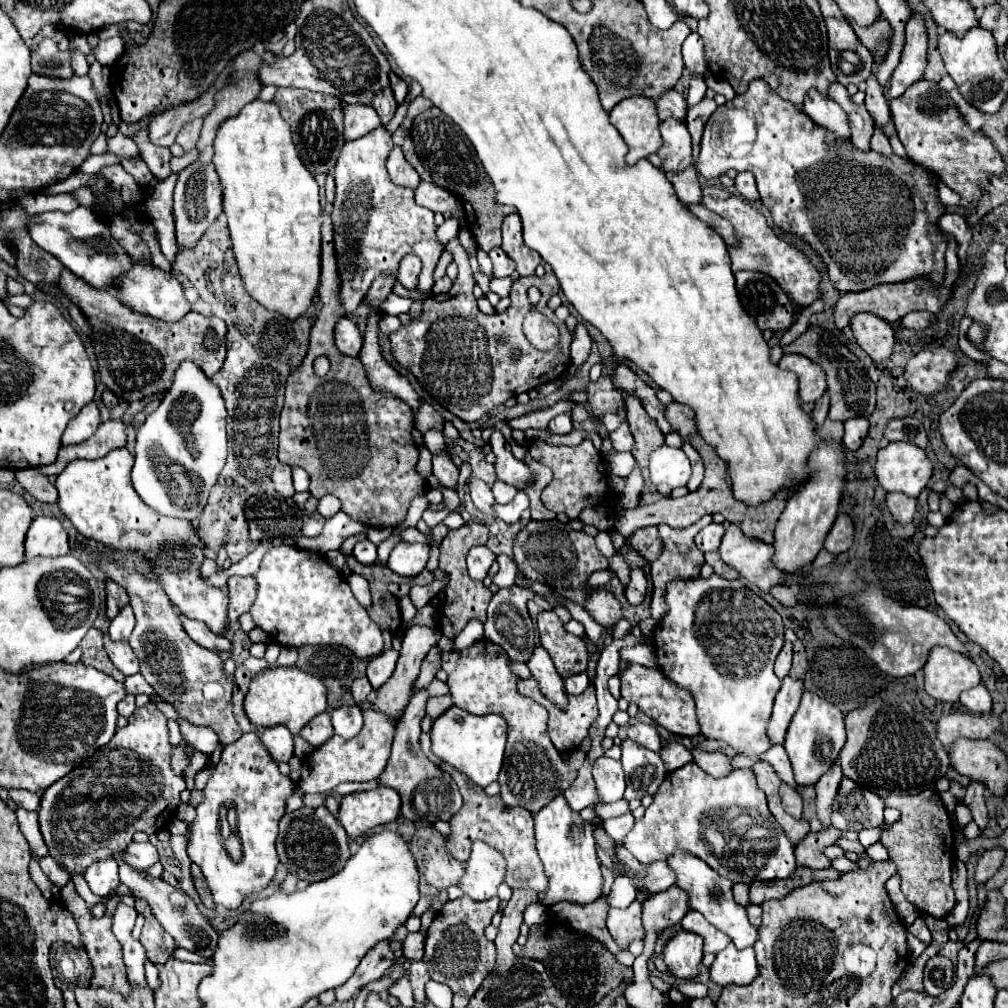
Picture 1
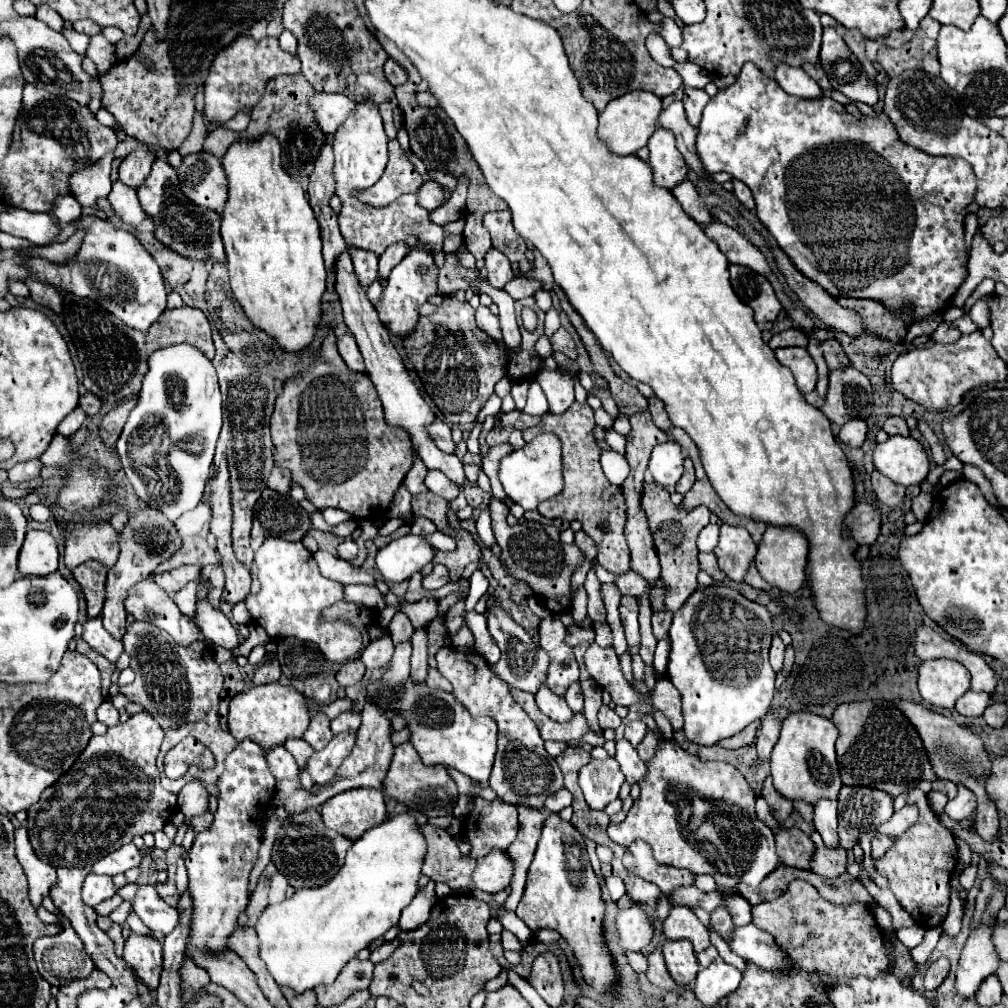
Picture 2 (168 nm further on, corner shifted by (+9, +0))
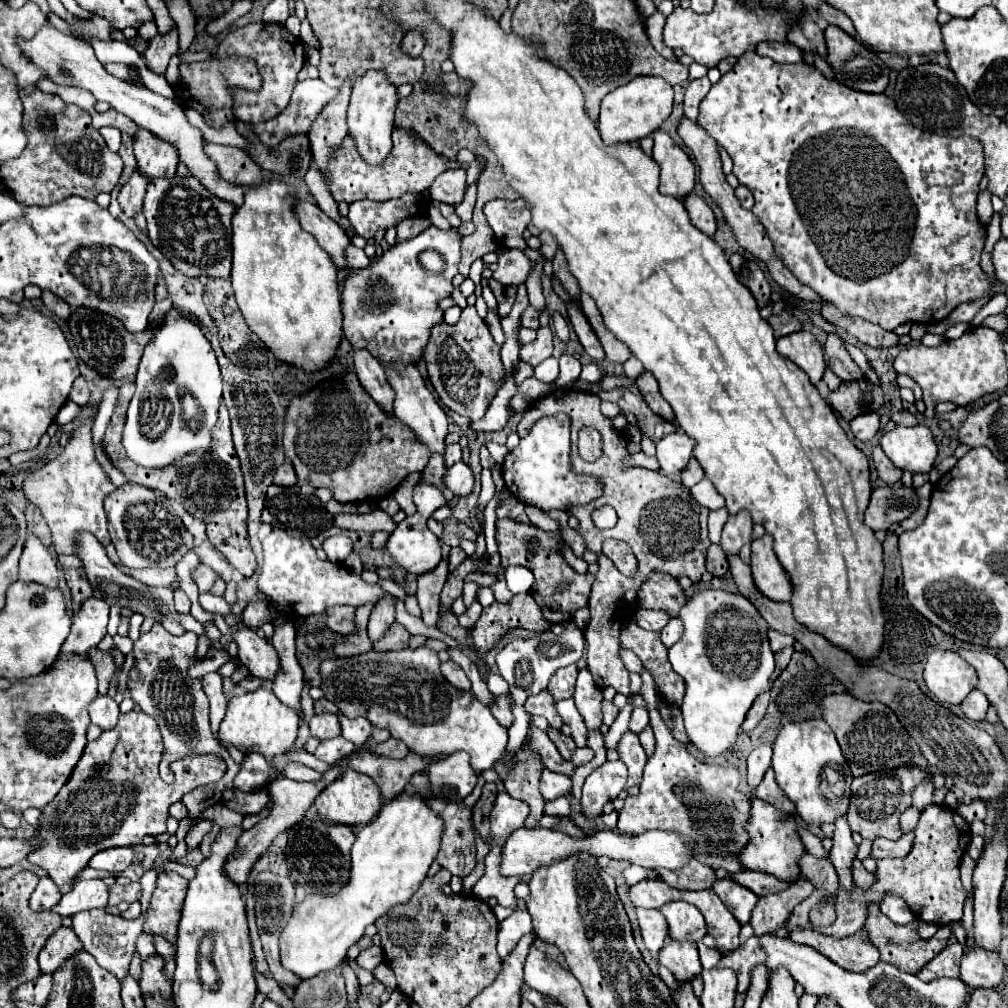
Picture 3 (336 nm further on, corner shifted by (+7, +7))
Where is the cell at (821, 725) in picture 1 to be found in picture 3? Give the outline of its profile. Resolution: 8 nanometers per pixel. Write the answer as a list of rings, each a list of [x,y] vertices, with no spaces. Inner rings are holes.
[[[824,719],[784,725],[772,747],[772,769],[776,773],[776,783],[796,805],[796,815],[800,815],[804,823],[822,827],[824,823],[834,823],[838,817],[846,817],[854,777],[832,729]]]

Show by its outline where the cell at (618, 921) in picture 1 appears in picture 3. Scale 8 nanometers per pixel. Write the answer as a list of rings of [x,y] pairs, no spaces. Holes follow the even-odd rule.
[[[636,909],[640,933],[646,943],[646,947],[652,951],[652,955],[658,955],[658,951],[664,947],[664,941],[668,937],[668,925],[666,919],[658,909]]]

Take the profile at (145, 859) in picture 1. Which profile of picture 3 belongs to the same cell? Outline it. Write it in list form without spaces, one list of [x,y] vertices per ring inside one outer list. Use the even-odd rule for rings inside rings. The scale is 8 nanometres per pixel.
[[[114,847],[114,849],[104,849],[102,853],[96,853],[90,859],[92,869],[108,871],[108,873],[120,873],[132,863],[132,847]]]

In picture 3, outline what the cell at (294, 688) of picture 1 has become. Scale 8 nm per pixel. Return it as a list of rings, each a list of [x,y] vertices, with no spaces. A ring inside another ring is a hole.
[[[256,689],[252,693],[236,695],[228,701],[226,717],[218,729],[218,737],[226,745],[234,745],[236,749],[250,753],[262,753],[268,761],[278,755],[284,755],[292,749],[298,735],[298,715],[294,709],[280,703],[280,699],[268,689]]]

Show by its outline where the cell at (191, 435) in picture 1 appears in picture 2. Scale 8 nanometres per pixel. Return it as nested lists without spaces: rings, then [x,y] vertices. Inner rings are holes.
[[[174,344],[156,350],[154,354],[150,354],[148,364],[150,370],[144,376],[138,406],[130,412],[116,448],[126,478],[130,480],[142,506],[156,508],[174,522],[184,512],[194,510],[202,502],[204,486],[210,478],[218,434],[222,428],[222,398],[212,362],[190,344]]]

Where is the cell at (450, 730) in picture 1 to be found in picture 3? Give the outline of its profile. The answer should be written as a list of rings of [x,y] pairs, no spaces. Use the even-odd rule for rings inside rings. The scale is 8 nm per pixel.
[[[420,645],[418,649],[398,649],[376,653],[374,649],[350,659],[328,659],[322,663],[322,693],[328,701],[338,707],[338,713],[354,719],[366,717],[374,727],[390,731],[394,739],[400,739],[408,745],[410,751],[420,755],[438,755],[438,753],[454,753],[466,751],[470,755],[470,765],[476,773],[486,771],[504,755],[508,729],[496,721],[490,713],[490,707],[482,705],[472,691],[458,691],[450,685],[440,673],[440,659],[436,651]]]

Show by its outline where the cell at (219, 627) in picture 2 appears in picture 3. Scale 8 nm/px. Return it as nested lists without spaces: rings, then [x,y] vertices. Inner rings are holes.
[[[238,627],[232,631],[234,641],[238,645],[238,659],[250,669],[254,677],[274,681],[274,677],[280,673],[280,659],[276,649],[262,637],[256,635],[256,631]]]

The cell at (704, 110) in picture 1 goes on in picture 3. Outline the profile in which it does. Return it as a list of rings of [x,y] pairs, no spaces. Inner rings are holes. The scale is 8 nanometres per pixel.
[[[700,77],[700,79],[692,79],[688,89],[686,89],[686,95],[684,95],[684,115],[692,121],[696,121],[698,117],[698,105],[700,101],[706,97],[706,93],[710,91],[712,83],[708,77]]]

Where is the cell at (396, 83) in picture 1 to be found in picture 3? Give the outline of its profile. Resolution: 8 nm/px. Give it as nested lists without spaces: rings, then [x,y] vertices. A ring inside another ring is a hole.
[[[412,29],[410,33],[404,35],[402,39],[402,49],[404,53],[412,55],[412,57],[418,57],[424,49],[424,37],[422,37],[422,31],[420,29]]]

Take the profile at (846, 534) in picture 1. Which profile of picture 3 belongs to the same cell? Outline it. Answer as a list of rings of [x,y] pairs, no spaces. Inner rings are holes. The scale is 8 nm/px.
[[[902,483],[878,487],[872,491],[872,499],[866,509],[866,525],[874,531],[886,531],[892,523],[908,519],[916,511],[918,501],[916,489]]]

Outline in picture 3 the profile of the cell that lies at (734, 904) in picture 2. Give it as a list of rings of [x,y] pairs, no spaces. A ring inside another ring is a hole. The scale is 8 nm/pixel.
[[[722,879],[714,883],[714,893],[724,901],[724,905],[728,907],[728,911],[742,923],[746,925],[750,921],[750,913],[756,905],[754,901],[754,893],[738,883],[734,883],[732,879]]]

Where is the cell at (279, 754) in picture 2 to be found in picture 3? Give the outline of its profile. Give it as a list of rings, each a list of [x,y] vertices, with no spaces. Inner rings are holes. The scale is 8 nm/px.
[[[290,763],[284,769],[284,777],[292,779],[292,781],[320,781],[322,773],[306,767],[306,765],[298,765],[298,763]]]

